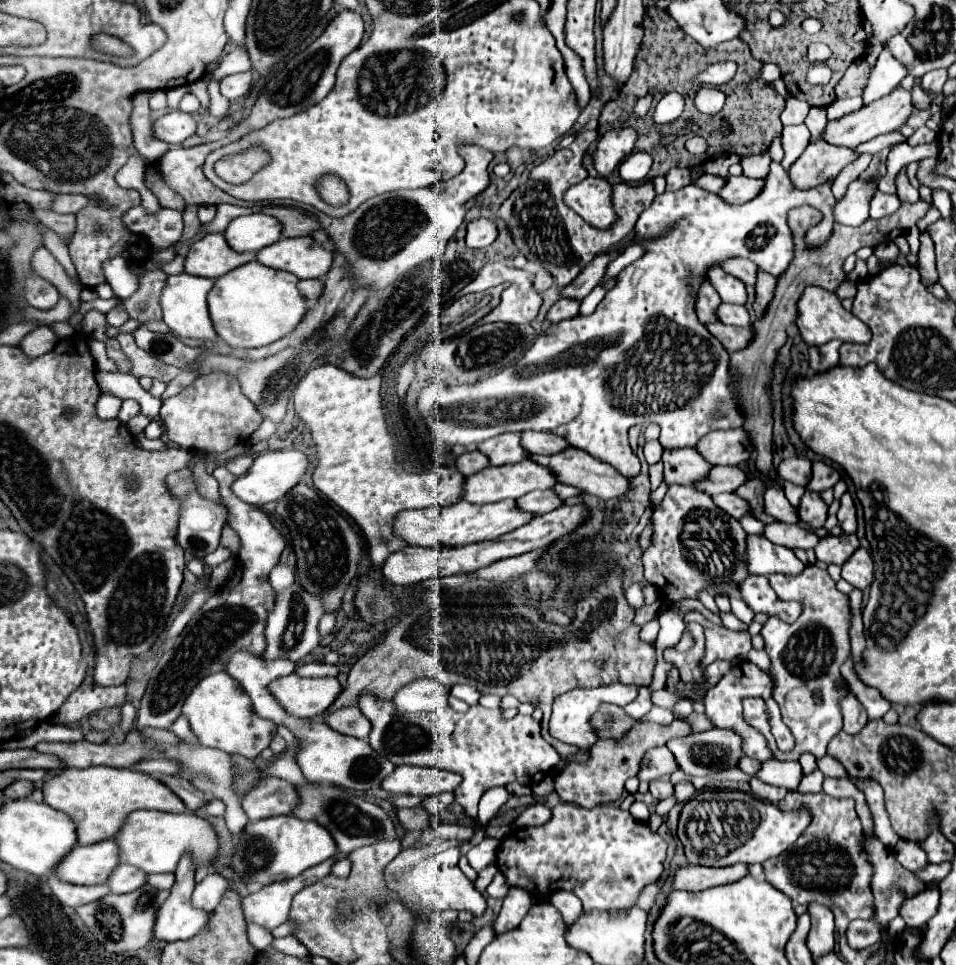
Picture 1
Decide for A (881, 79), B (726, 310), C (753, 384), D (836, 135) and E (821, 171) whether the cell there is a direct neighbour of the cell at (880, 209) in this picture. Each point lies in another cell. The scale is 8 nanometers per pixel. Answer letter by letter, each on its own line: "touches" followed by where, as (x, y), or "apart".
A: apart
B: apart
C: touches (889, 215)
D: apart
E: apart

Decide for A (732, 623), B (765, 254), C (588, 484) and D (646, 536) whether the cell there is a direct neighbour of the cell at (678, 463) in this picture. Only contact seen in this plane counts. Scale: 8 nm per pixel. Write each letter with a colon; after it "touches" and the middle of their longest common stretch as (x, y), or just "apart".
A: apart
B: touches (679, 447)
C: apart
D: apart

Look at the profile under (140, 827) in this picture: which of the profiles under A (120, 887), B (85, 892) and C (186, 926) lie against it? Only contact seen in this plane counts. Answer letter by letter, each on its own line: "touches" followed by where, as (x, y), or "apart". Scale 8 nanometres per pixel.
A: touches (134, 867)
B: apart
C: touches (191, 858)

